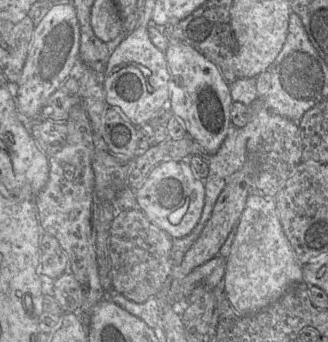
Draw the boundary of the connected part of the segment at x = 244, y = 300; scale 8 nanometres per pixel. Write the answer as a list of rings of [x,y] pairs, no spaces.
[[[253,191],[247,198],[223,281],[227,297],[240,314],[263,310],[304,281],[303,265],[283,230],[275,197],[265,197]]]

